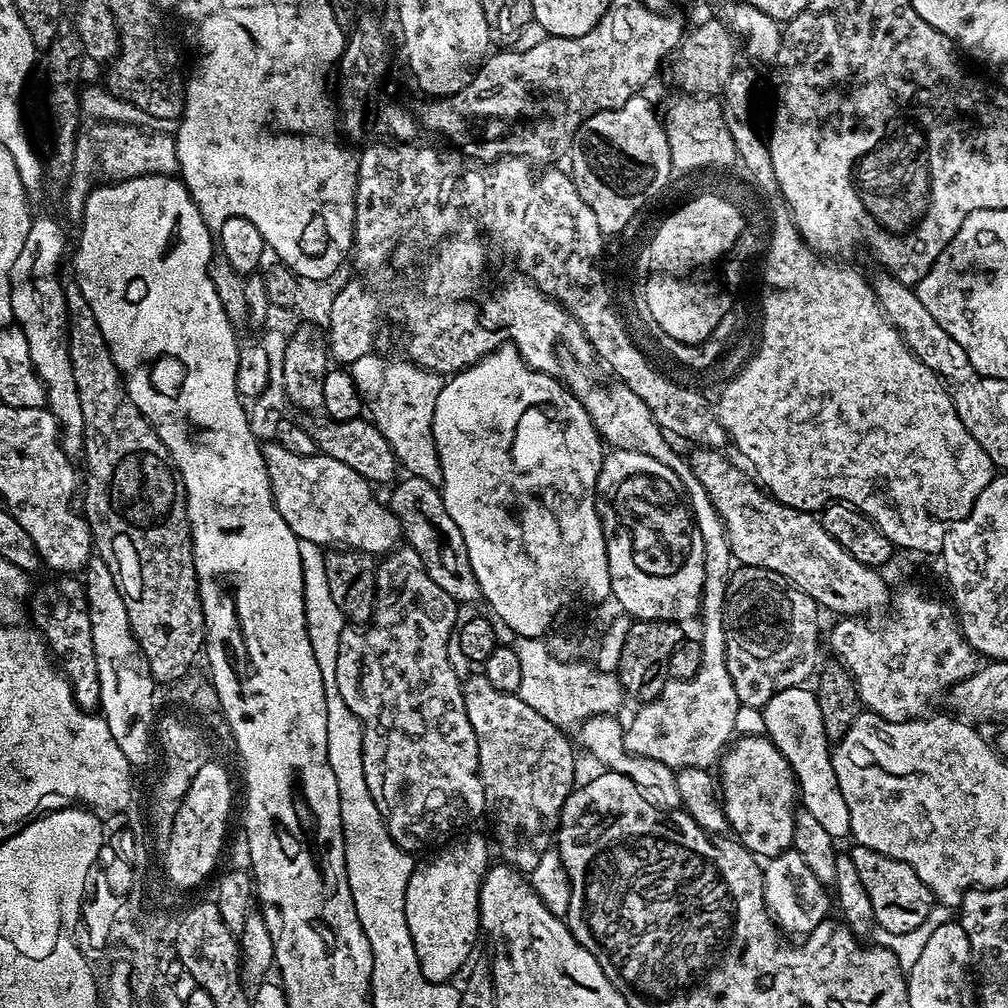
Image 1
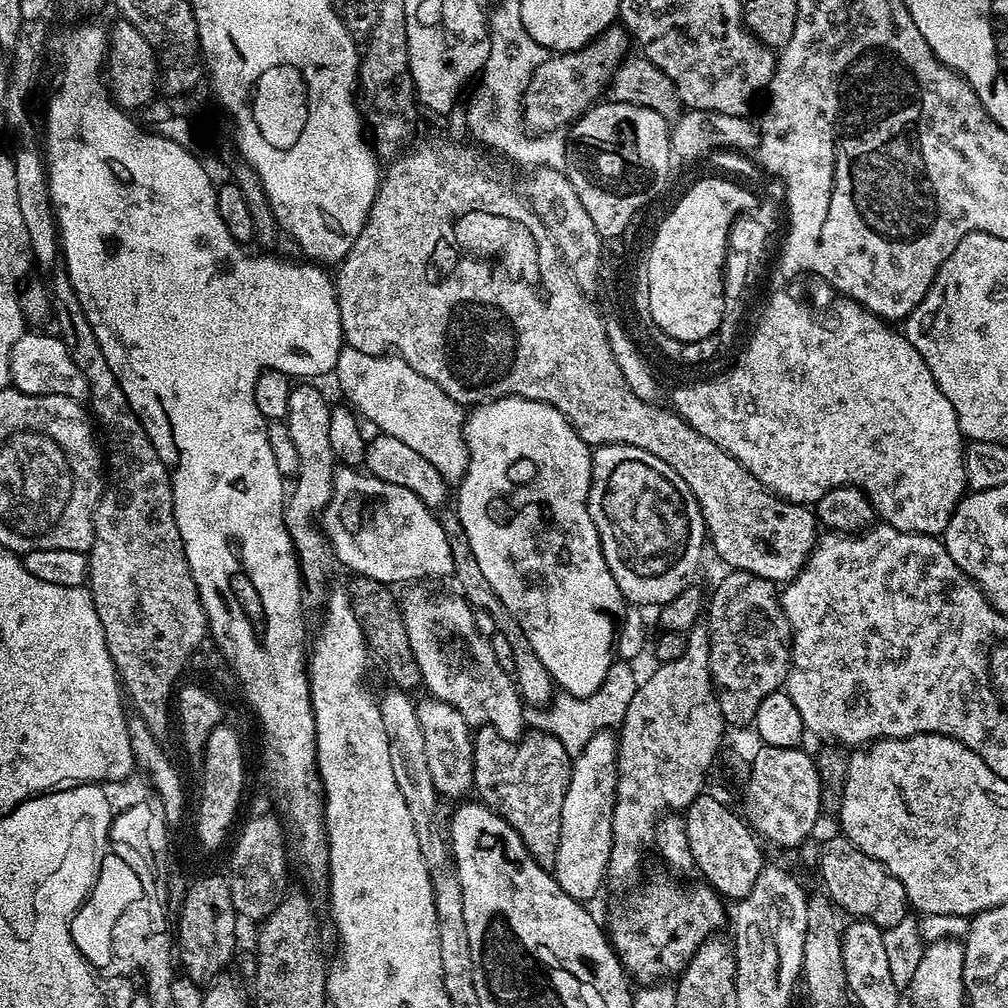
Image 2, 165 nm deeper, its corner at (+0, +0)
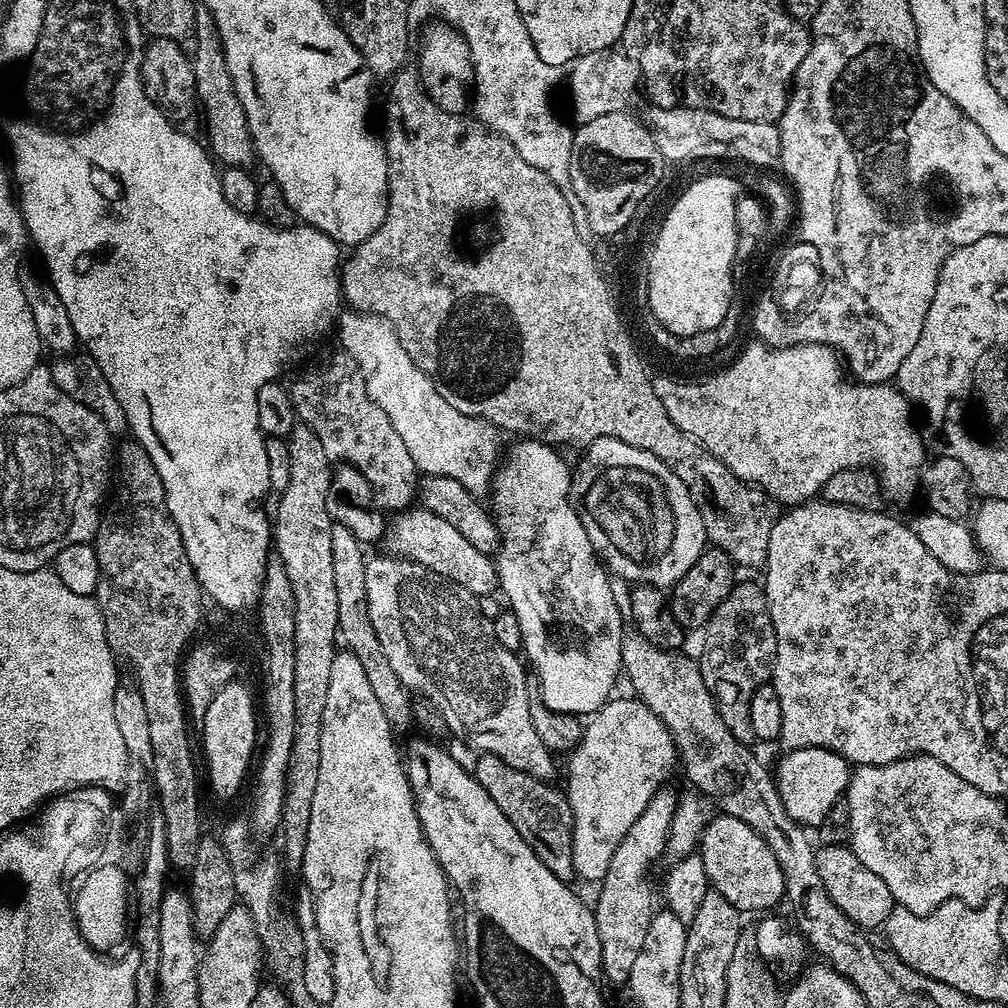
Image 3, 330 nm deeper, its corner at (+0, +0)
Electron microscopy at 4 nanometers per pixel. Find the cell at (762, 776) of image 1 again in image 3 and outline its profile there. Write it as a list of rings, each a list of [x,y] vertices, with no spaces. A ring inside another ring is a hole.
[[[793,748],[783,755],[780,765],[774,768],[776,789],[782,798],[782,806],[797,824],[818,826],[848,791],[849,761],[829,748]]]

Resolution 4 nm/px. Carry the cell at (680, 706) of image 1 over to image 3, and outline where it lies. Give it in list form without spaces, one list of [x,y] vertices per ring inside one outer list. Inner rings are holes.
[[[671,786],[656,791],[646,810],[638,814],[638,822],[630,826],[626,838],[622,838],[618,850],[614,850],[604,879],[599,881],[600,897],[594,903],[594,915],[600,939],[600,967],[607,983],[609,980],[612,984],[627,985],[630,970],[634,970],[634,962],[638,959],[638,950],[642,950],[642,942],[646,940],[646,930],[654,915],[652,880],[648,871],[660,855],[665,855],[677,799],[678,792]]]

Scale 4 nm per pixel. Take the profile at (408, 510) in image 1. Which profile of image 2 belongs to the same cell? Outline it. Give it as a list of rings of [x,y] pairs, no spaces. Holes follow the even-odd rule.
[[[452,510],[441,511],[438,519],[448,540],[452,543],[452,571],[454,580],[460,583],[459,595],[467,600],[473,609],[486,610],[486,614],[490,614],[490,618],[494,618],[496,630],[510,641],[510,647],[514,650],[514,666],[512,667],[514,683],[521,701],[529,709],[534,708],[532,710],[540,710],[550,705],[554,697],[552,676],[546,670],[546,666],[542,666],[542,658],[538,658],[538,654],[534,654],[534,646],[530,646],[526,634],[522,634],[522,626],[518,626],[518,618],[514,618],[514,614],[510,614],[510,610],[506,610],[502,598],[498,598],[498,594],[494,594],[494,586],[490,586],[486,574],[482,574],[482,566],[478,566],[478,558],[474,558],[474,550],[470,550],[466,530],[462,530],[462,522]]]

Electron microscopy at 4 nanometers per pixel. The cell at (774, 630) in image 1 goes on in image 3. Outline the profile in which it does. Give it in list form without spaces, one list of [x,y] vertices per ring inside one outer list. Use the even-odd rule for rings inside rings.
[[[759,583],[732,585],[730,594],[714,610],[702,629],[704,653],[698,656],[700,673],[716,703],[722,722],[738,738],[751,745],[756,740],[754,726],[750,726],[750,698],[769,679],[776,654],[776,635],[768,613],[768,600]]]

